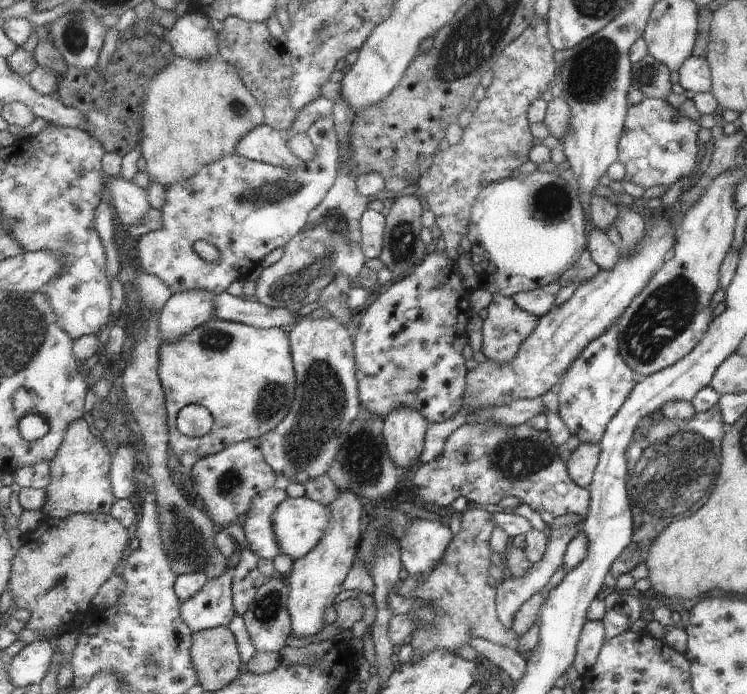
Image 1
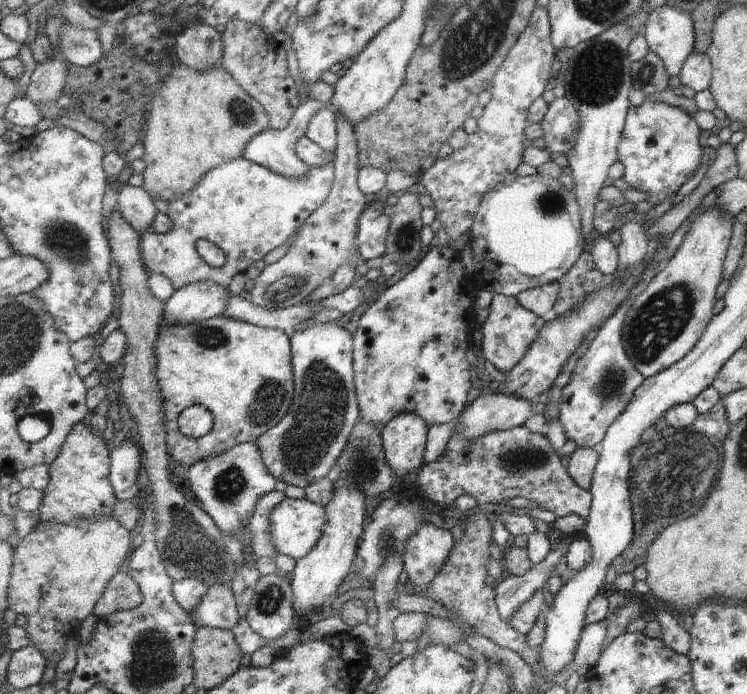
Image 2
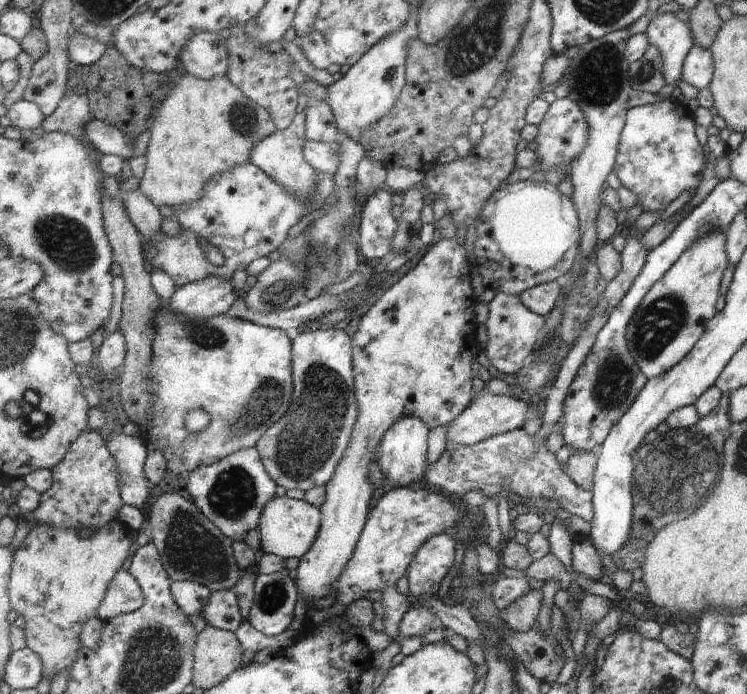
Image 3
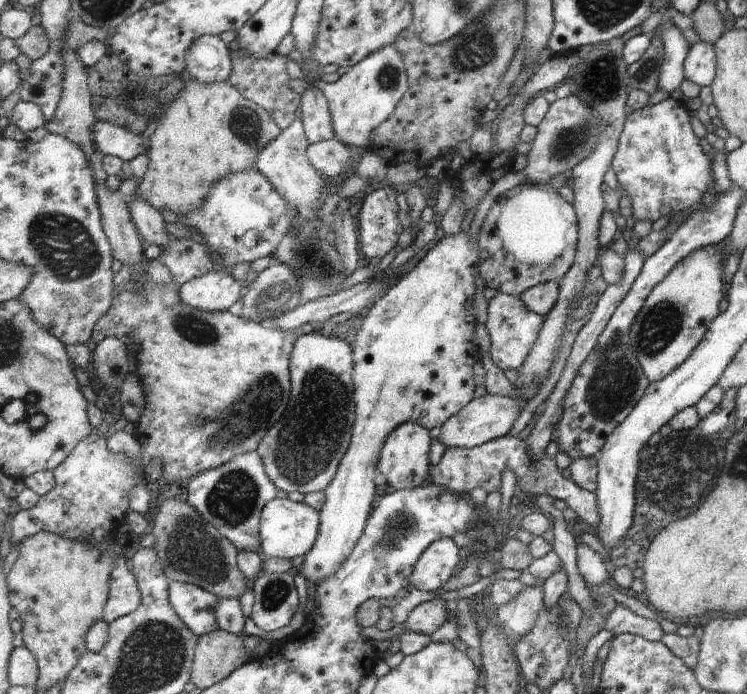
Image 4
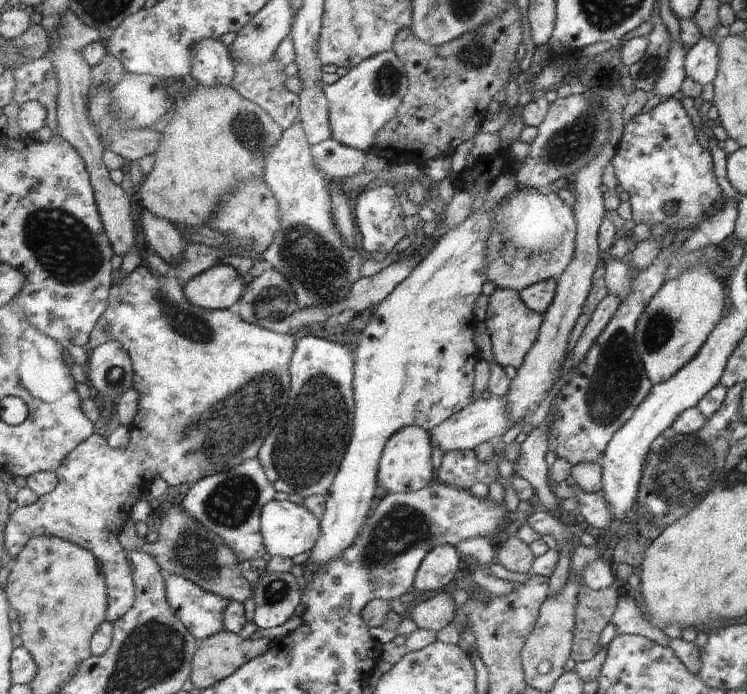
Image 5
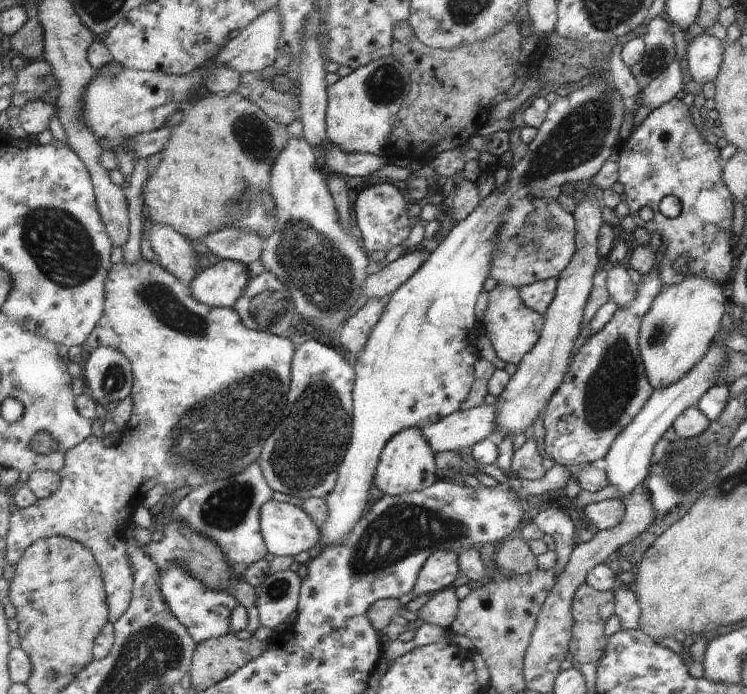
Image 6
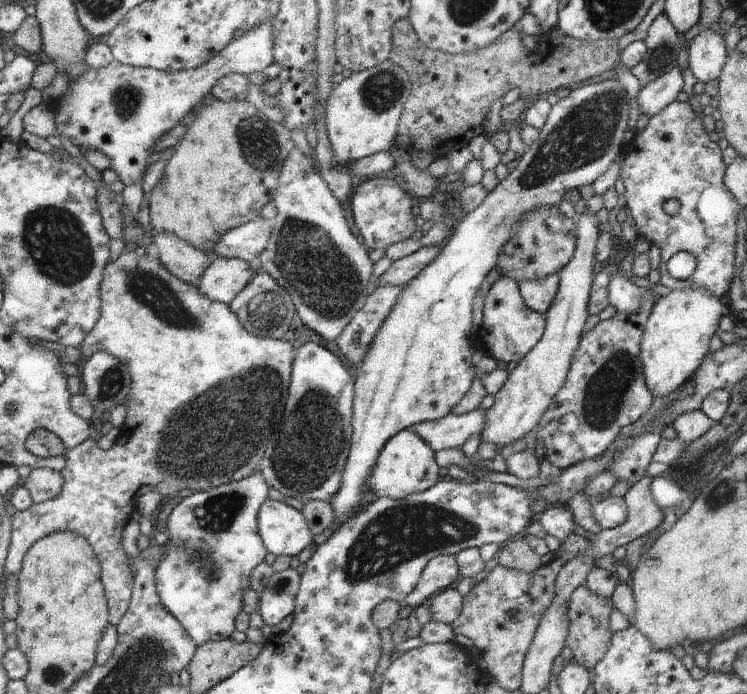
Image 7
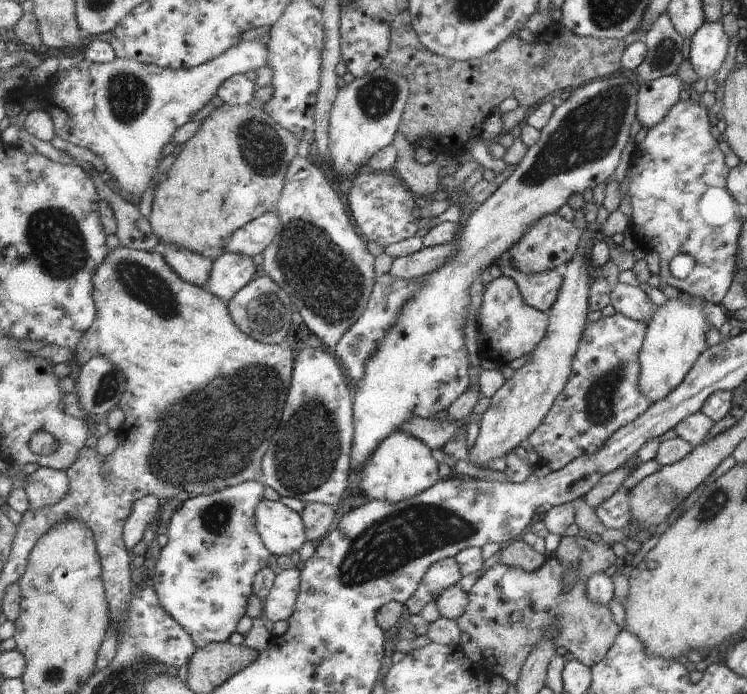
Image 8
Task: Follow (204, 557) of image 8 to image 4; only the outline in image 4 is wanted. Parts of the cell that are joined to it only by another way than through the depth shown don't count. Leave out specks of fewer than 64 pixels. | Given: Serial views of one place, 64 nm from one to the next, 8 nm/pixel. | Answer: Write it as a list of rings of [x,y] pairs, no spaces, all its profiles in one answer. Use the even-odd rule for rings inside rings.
[[[258,452],[235,456],[231,462],[207,470],[203,474],[193,474],[188,481],[186,501],[197,508],[203,520],[219,529],[219,532],[235,544],[237,550],[263,554],[261,548],[261,526],[263,509],[277,499],[277,486],[273,484]],[[170,581],[170,601],[175,612],[199,638],[219,630],[215,608],[221,599],[193,583]]]

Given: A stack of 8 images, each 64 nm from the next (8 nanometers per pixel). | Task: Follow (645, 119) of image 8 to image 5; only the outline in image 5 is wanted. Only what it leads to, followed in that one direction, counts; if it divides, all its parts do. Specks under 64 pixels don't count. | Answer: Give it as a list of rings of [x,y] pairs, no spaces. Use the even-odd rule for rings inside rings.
[[[671,40],[669,42],[667,60],[663,64],[662,72],[657,77],[651,95],[660,96],[664,100],[671,98],[679,90],[679,86],[685,78],[683,66],[685,53],[686,49],[682,47],[679,41]]]

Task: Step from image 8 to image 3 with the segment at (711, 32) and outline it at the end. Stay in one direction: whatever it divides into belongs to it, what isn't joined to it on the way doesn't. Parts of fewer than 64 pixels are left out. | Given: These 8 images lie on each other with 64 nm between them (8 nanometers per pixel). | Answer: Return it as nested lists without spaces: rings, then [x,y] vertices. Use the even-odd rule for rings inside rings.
[[[694,44],[684,58],[681,80],[695,86],[697,90],[707,89],[712,72],[711,52]]]

